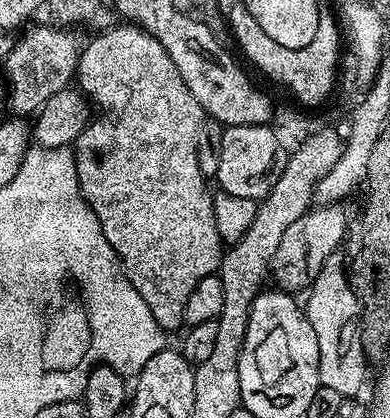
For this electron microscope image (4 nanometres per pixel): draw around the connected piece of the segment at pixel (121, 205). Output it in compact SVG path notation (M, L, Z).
M113 25L93 35L96 36L85 42L84 50L80 53L80 64L76 66L76 79L79 90L96 107L97 105L104 107L104 112L100 116L97 114L91 120L74 144L78 183L82 189L84 200L88 202L90 209L94 209L94 213L102 225L102 233L106 237L106 241L110 241L114 253L124 266L124 272L130 285L134 285L134 289L138 289L138 293L142 293L142 301L146 301L146 305L150 305L150 313L154 313L154 321L158 321L160 328L165 333L172 333L176 327L176 319L178 323L178 313L183 312L186 297L190 297L190 289L194 289L194 285L198 285L198 281L202 281L202 277L219 272L220 260L223 259L226 250L225 244L221 243L218 237L218 225L214 225L213 192L208 191L209 180L199 168L198 153L196 152L200 128L205 123L206 116L204 110L198 105L194 93L190 93L190 89L186 89L186 81L182 81L182 73L178 73L170 53L166 53L166 49L153 35L135 25Z

